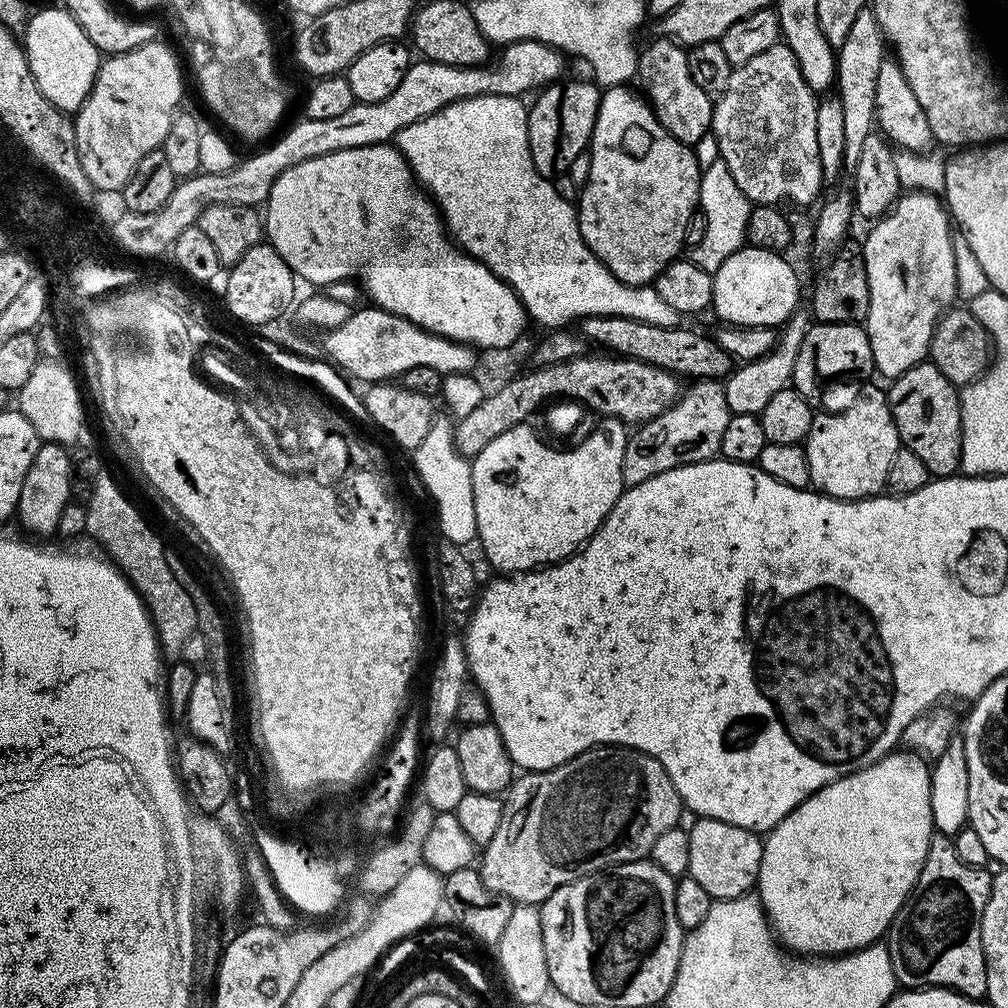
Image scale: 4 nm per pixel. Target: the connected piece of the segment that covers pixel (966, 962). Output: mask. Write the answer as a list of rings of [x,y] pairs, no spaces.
[[[933,835],[916,887],[900,908],[900,913],[892,919],[892,926],[886,933],[886,947],[897,985],[905,989],[953,988],[971,1000],[978,1000],[988,994],[988,975],[982,946],[982,914],[992,893],[993,873],[967,864],[956,849],[956,842],[950,836]]]

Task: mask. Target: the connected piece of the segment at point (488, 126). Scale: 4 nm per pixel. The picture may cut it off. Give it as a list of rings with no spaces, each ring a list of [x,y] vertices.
[[[475,96],[474,98],[466,98],[465,100],[454,102],[440,112],[422,118],[418,122],[414,122],[404,128],[402,136],[404,144],[402,143],[402,148],[408,155],[408,167],[411,168],[413,177],[430,193],[447,231],[450,233],[451,239],[459,247],[463,248],[468,255],[480,260],[495,276],[499,276],[505,284],[508,284],[516,292],[516,297],[522,302],[525,313],[531,319],[533,316],[538,323],[545,324],[545,329],[560,330],[567,325],[564,324],[567,320],[579,322],[585,316],[617,316],[618,318],[632,318],[650,326],[677,327],[682,320],[680,313],[674,311],[667,302],[659,297],[655,286],[622,283],[618,278],[614,278],[614,274],[610,274],[610,270],[606,270],[604,263],[588,249],[580,233],[580,217],[573,201],[562,198],[558,194],[555,183],[549,177],[538,174],[538,170],[534,166],[532,155],[530,154],[530,146],[528,145],[528,108],[526,104],[523,104],[524,102],[518,96]]]

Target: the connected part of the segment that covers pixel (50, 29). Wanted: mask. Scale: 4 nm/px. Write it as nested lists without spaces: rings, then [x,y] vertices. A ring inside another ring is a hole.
[[[63,7],[44,8],[27,17],[22,32],[22,47],[28,58],[38,90],[50,103],[65,114],[79,112],[86,98],[92,92],[96,75],[100,72],[102,53],[90,42],[90,38],[78,26],[78,22]]]

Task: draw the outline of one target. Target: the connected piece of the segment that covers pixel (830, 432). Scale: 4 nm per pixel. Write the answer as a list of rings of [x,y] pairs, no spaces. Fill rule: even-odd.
[[[868,388],[849,408],[844,408],[841,412],[832,412],[829,416],[813,415],[808,438],[803,445],[806,466],[810,470],[810,485],[815,491],[849,502],[881,495],[888,482],[890,462],[894,462],[894,454],[902,446],[900,435],[894,426],[894,418],[890,414],[885,389]]]

